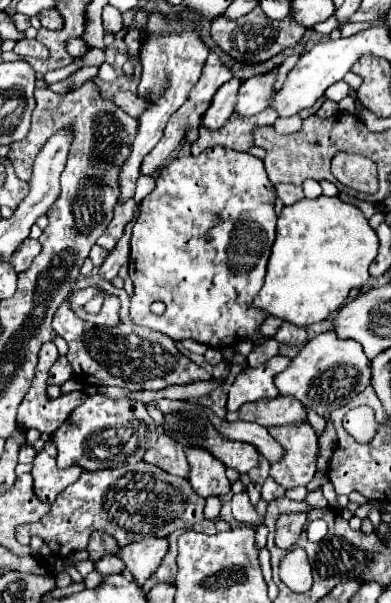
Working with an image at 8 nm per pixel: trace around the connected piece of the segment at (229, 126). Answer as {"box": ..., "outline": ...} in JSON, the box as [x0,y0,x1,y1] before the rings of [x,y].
{"box":[191,108,277,156],"outline":[[[267,108],[253,116],[239,116],[233,114],[225,126],[217,130],[199,128],[199,138],[191,146],[191,154],[199,156],[203,150],[211,146],[225,146],[239,152],[247,152],[253,146],[253,128],[267,126],[277,120],[277,112],[273,108]]]}

